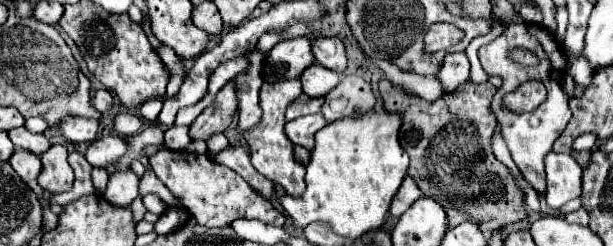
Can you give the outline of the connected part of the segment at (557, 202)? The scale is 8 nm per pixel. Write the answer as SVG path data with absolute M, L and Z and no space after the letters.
M568 153L546 155L546 205L558 211L566 201L580 197L582 167Z

